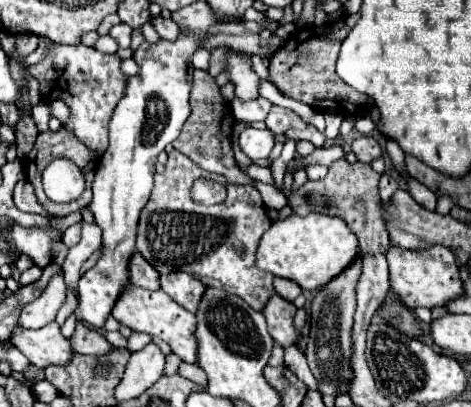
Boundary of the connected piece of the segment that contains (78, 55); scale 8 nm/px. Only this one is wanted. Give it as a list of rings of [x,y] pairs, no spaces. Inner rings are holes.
[[[55,45],[45,61],[31,65],[29,73],[39,81],[40,98],[45,101],[63,99],[71,109],[71,119],[65,123],[71,133],[89,145],[95,161],[107,149],[107,123],[125,91],[125,73],[119,69],[117,55],[105,55],[85,45]],[[63,77],[63,79],[61,79]],[[61,83],[61,85],[59,84]]]

